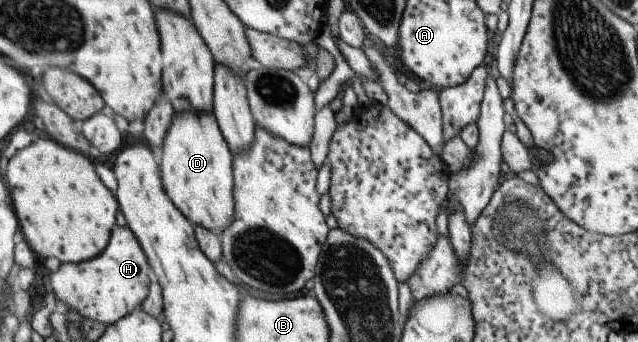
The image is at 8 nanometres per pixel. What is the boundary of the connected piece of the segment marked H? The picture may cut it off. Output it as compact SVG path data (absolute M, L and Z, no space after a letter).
M123 226L115 228L110 238L110 244L107 245L103 254L92 258L90 261L80 263L61 262L56 271L49 272L48 277L50 278L52 292L55 294L58 303L64 305L64 309L68 307L87 320L109 326L141 308L150 293L150 284L154 279L152 270L150 259L146 255L146 251L143 250L142 243L139 242L134 231L128 226Z

